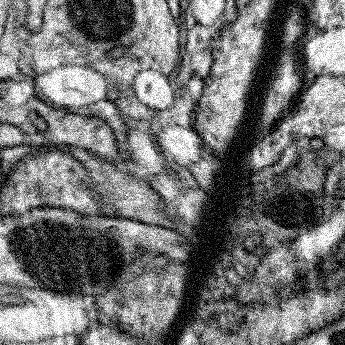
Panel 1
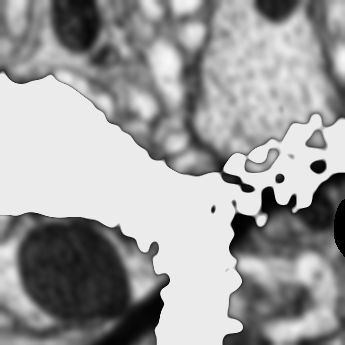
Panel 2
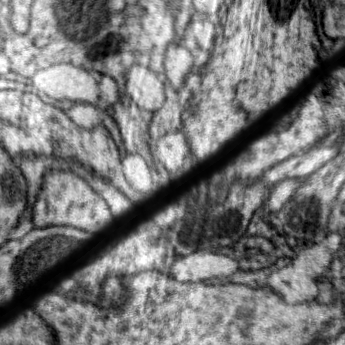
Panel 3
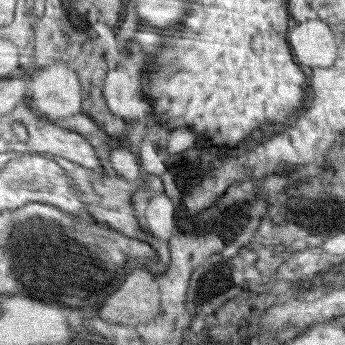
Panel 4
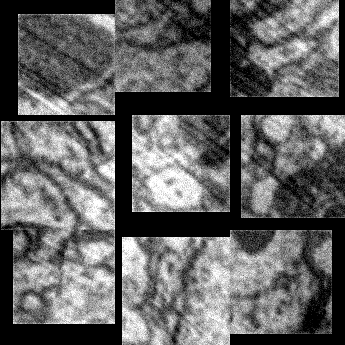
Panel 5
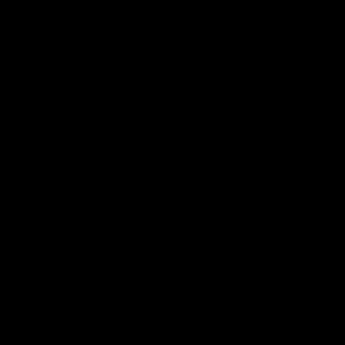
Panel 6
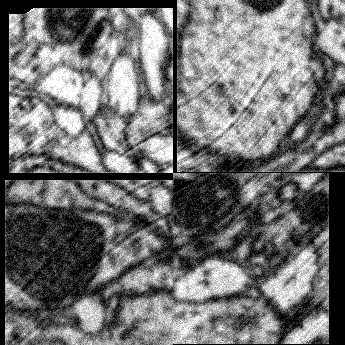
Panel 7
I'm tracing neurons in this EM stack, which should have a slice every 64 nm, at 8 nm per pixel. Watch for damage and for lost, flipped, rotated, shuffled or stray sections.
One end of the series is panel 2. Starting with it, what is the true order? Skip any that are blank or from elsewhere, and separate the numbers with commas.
2, 7, 3, 5, 1, 4

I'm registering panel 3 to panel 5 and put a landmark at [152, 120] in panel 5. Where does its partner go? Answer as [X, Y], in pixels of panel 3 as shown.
[29, 20]

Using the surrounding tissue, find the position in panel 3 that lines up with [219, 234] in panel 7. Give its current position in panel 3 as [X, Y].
[219, 218]

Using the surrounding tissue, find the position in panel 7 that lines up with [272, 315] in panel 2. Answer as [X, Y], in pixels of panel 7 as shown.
[284, 331]

